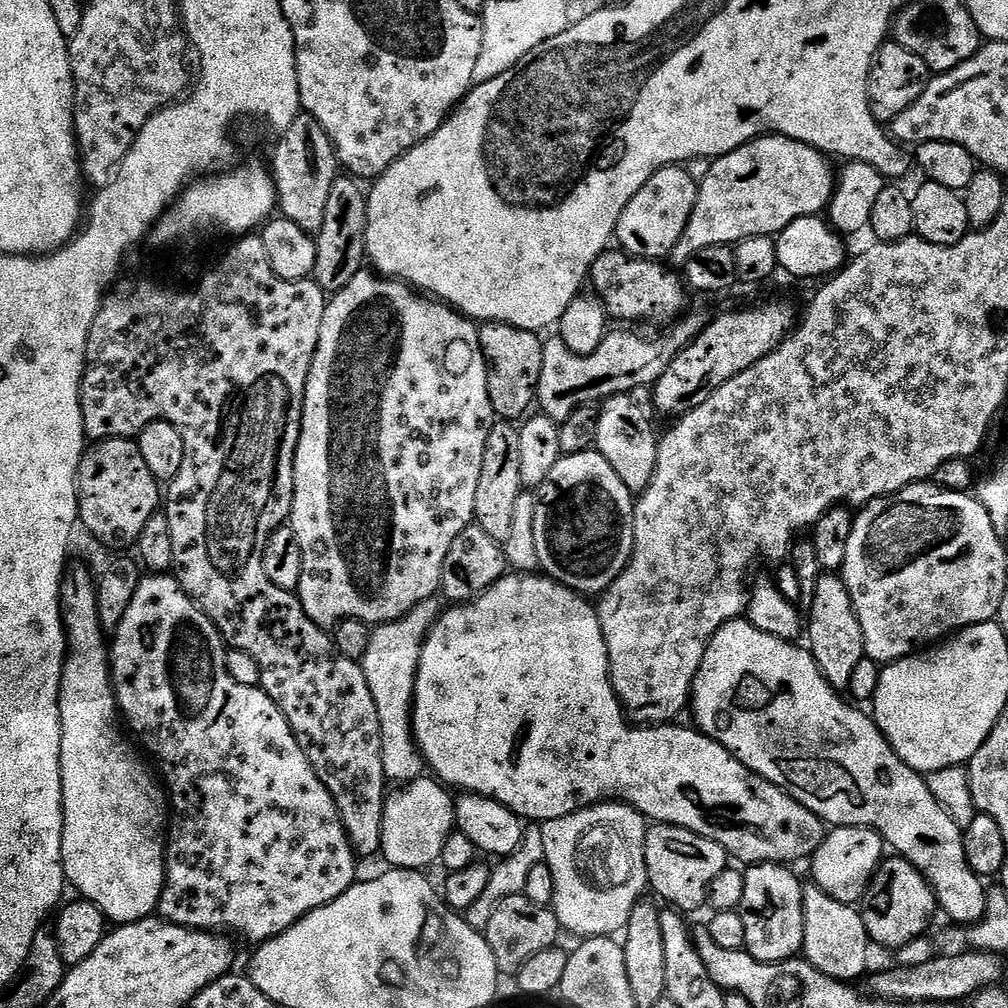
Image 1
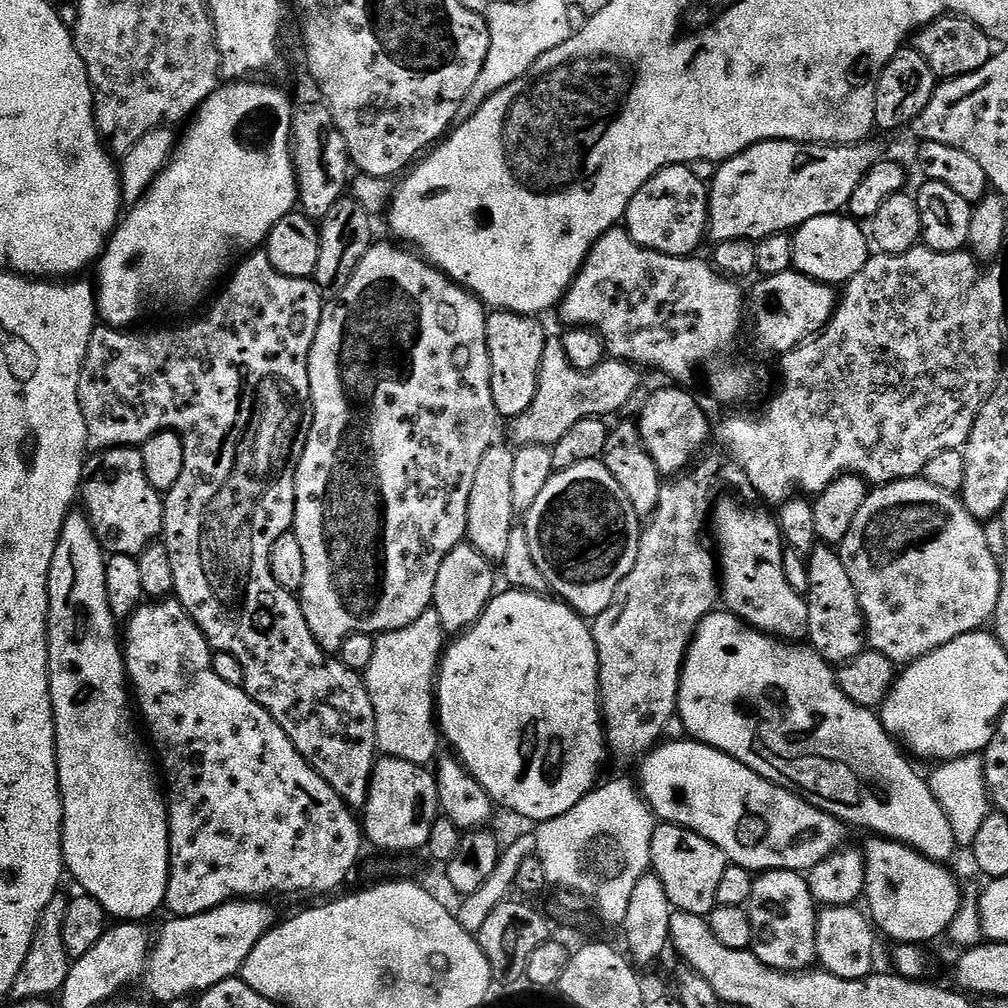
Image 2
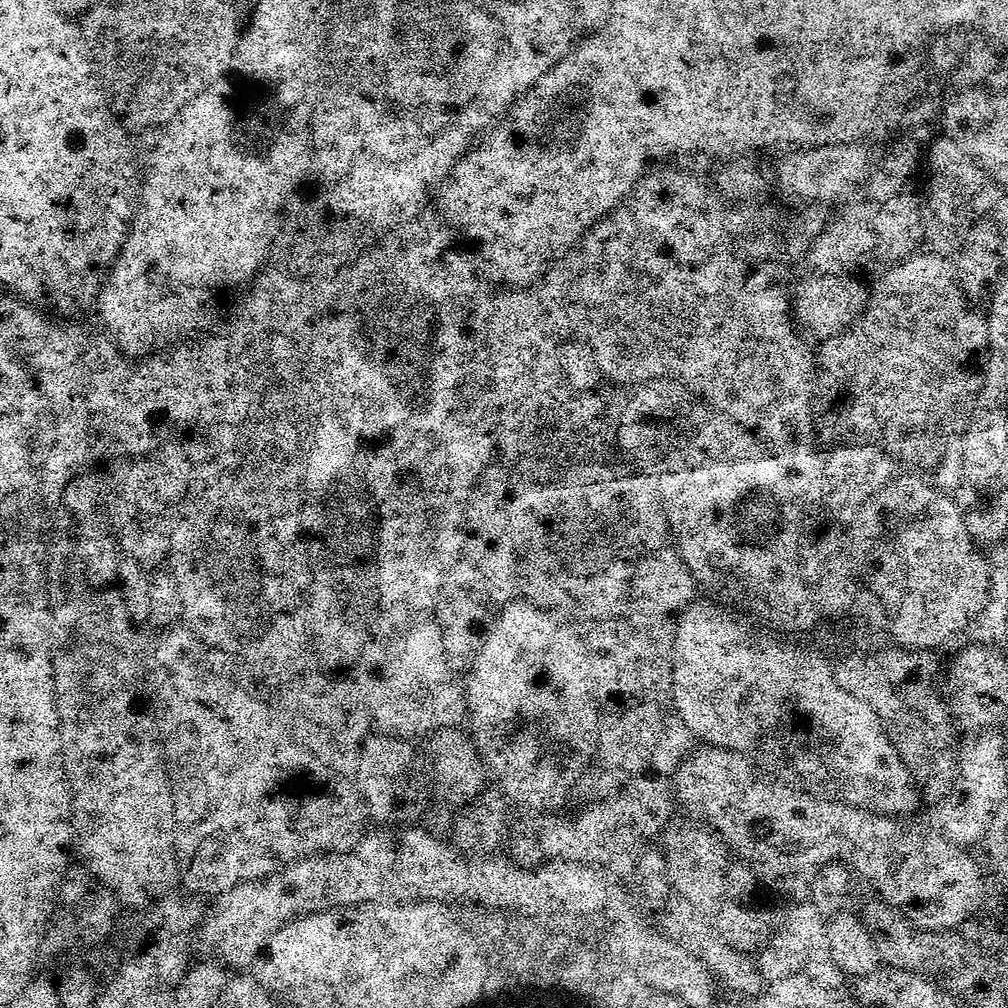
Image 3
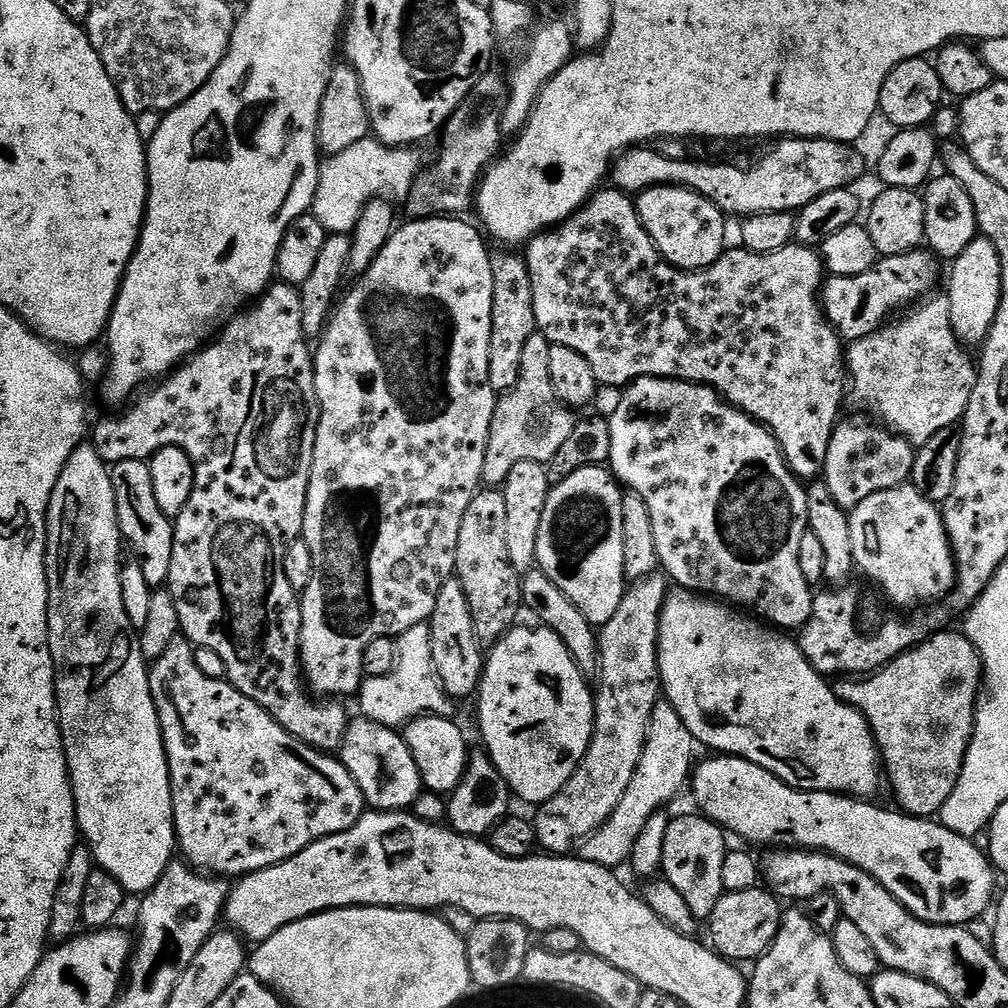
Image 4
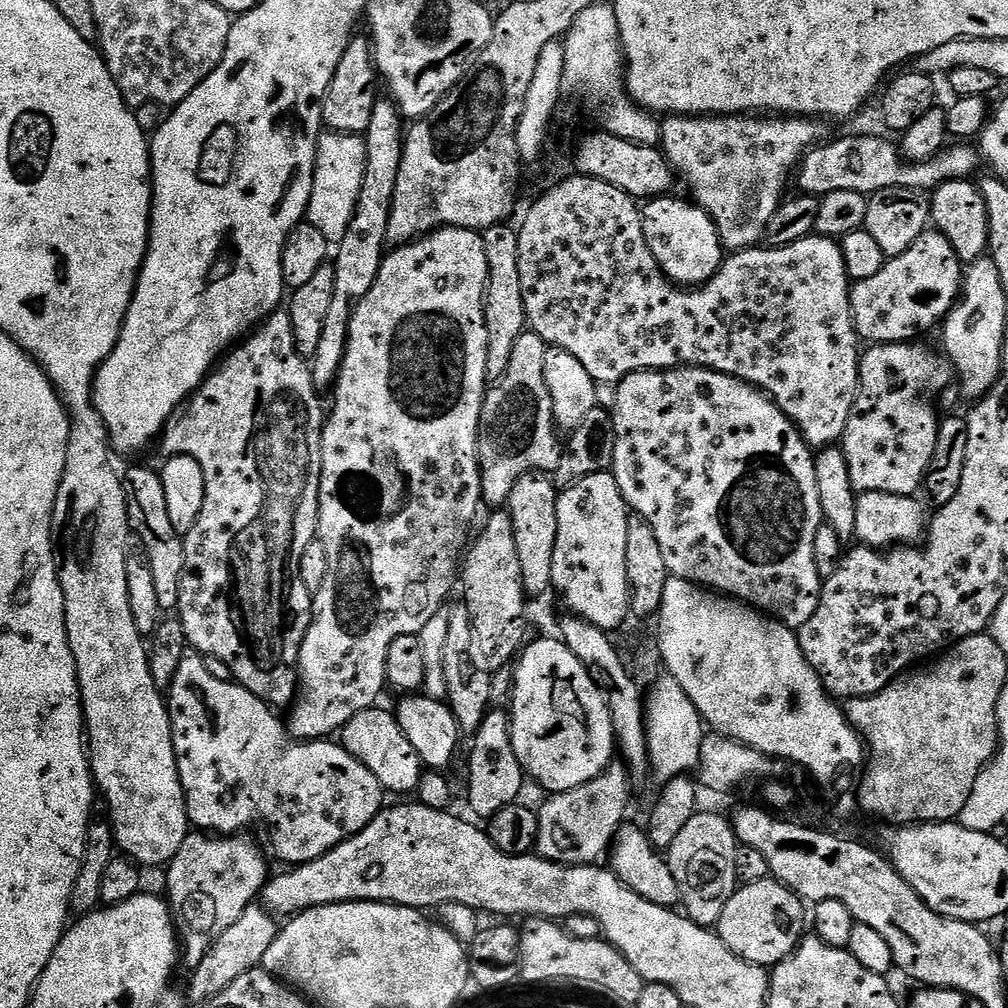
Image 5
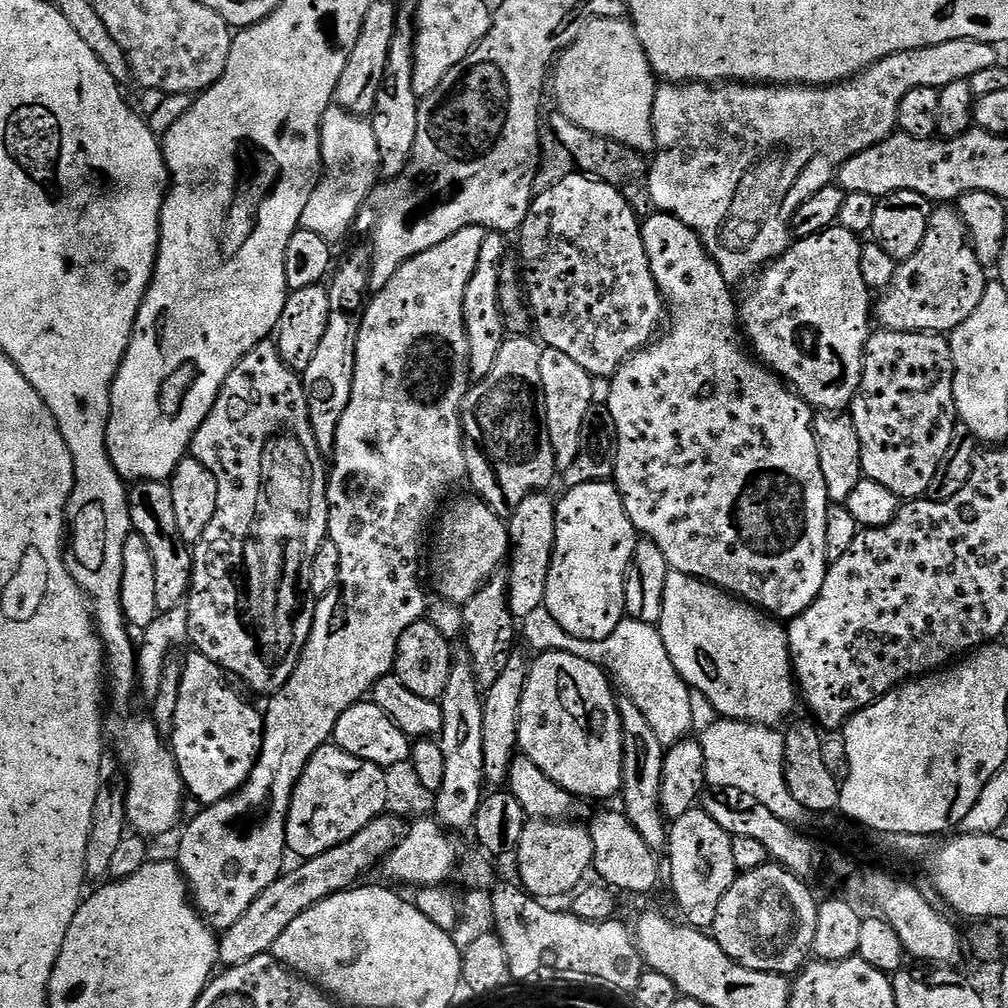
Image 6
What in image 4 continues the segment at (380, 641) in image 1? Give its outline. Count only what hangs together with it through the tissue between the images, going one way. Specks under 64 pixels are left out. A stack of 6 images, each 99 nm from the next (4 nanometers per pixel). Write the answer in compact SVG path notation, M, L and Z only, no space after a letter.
M431 623L410 626L410 630L403 632L396 640L396 649L400 656L396 659L394 670L385 676L369 676L360 686L358 701L364 711L361 712L363 719L400 730L420 716L451 717L457 701L446 694L436 673Z

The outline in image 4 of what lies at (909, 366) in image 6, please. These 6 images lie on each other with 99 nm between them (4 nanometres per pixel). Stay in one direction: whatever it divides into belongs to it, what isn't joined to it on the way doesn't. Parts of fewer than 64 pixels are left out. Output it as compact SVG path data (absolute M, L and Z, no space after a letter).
M837 423L832 432L832 441L826 450L822 482L827 485L830 494L834 494L838 506L851 510L858 506L858 502L870 498L870 494L905 483L911 477L916 452L909 441L887 427L844 423Z

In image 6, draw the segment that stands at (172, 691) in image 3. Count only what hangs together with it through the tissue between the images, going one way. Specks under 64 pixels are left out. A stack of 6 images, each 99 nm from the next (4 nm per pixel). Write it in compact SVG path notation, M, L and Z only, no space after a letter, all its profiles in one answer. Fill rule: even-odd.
M193 651L189 660L183 661L184 673L178 690L178 710L174 710L174 730L170 737L170 751L176 759L180 777L187 795L201 800L201 805L217 804L227 796L239 792L248 776L254 770L256 760L260 757L260 747L264 741L264 717L261 709L247 704L234 689L228 688L229 677L210 658L201 652ZM335 743L323 744L310 758L292 795L286 818L287 851L305 861L354 838L363 827L385 815L386 788L385 769L343 752Z

